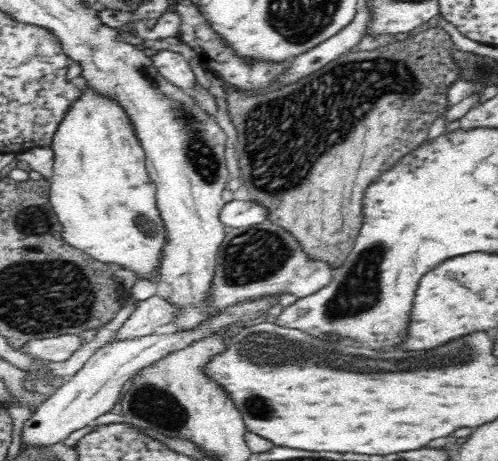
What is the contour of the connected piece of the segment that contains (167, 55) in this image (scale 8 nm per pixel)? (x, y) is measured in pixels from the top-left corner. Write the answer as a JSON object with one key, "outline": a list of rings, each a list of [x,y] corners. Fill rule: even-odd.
{"outline":[[[158,50],[152,56],[154,65],[158,71],[176,86],[183,88],[194,88],[196,86],[196,76],[188,64],[188,61],[180,53],[170,50]]]}

